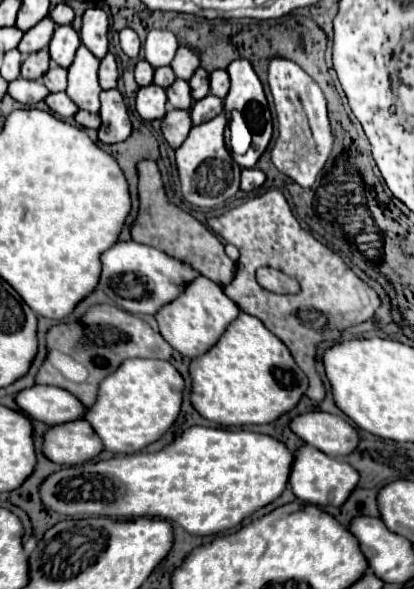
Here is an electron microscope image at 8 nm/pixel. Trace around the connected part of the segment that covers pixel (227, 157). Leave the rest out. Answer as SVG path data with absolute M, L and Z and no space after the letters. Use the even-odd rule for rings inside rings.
M220 114L210 122L194 126L186 142L176 150L176 164L182 182L182 196L200 208L222 206L228 198L240 192L240 172L242 168L232 160L230 150L224 144L224 130L228 126L228 116ZM228 162L228 168L226 168Z

